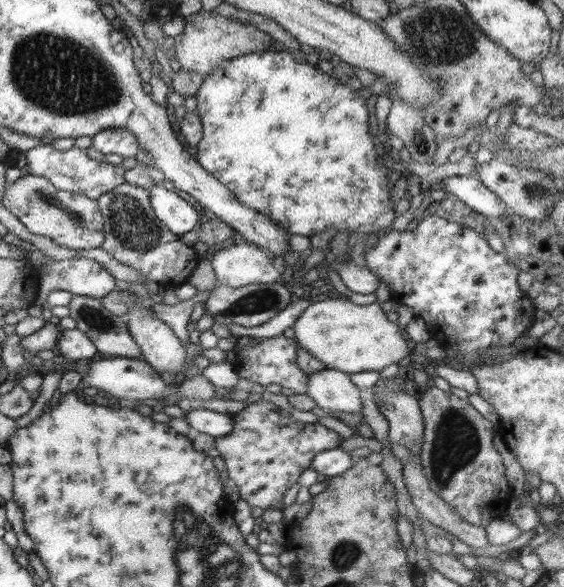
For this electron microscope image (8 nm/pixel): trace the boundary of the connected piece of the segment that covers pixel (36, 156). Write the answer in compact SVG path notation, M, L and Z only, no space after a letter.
M38 145L21 156L26 158L25 169L30 174L40 176L49 180L58 190L75 192L86 195L92 200L97 200L99 196L110 192L119 184L126 182L124 179L124 168L122 164L115 165L90 159L86 155L87 149L72 147L69 150L58 150L53 145Z

